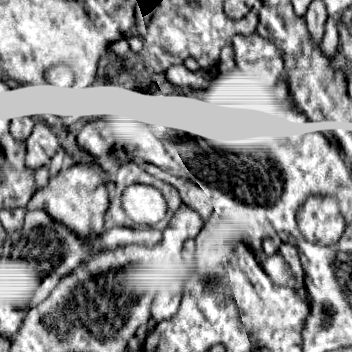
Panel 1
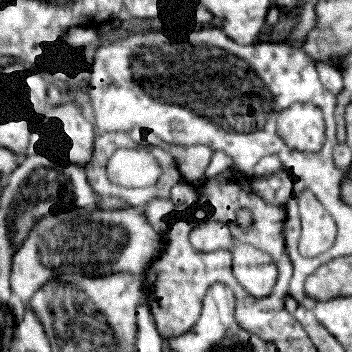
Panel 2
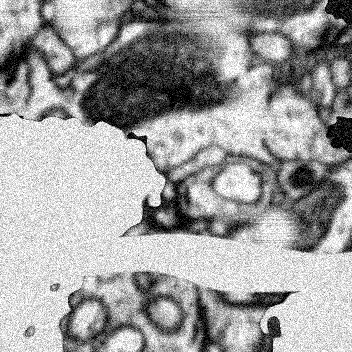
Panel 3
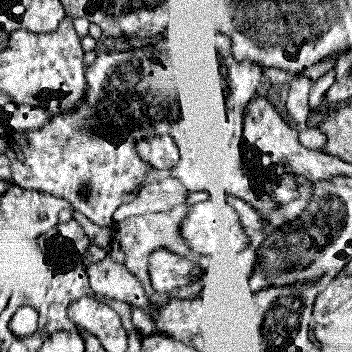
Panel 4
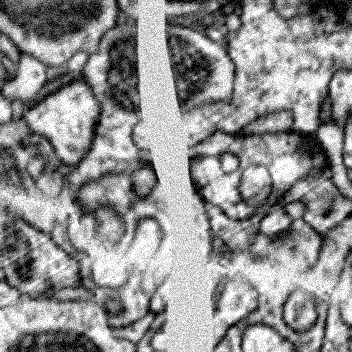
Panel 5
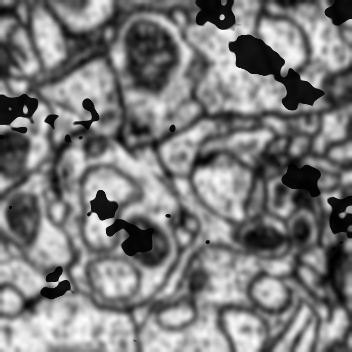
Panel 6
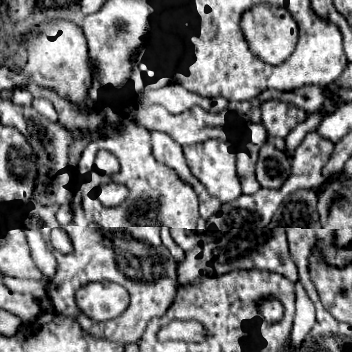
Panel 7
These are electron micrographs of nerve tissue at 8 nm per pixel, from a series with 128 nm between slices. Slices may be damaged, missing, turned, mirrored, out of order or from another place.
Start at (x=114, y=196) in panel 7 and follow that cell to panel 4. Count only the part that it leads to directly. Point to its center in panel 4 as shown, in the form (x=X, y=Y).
(x=169, y=273)

